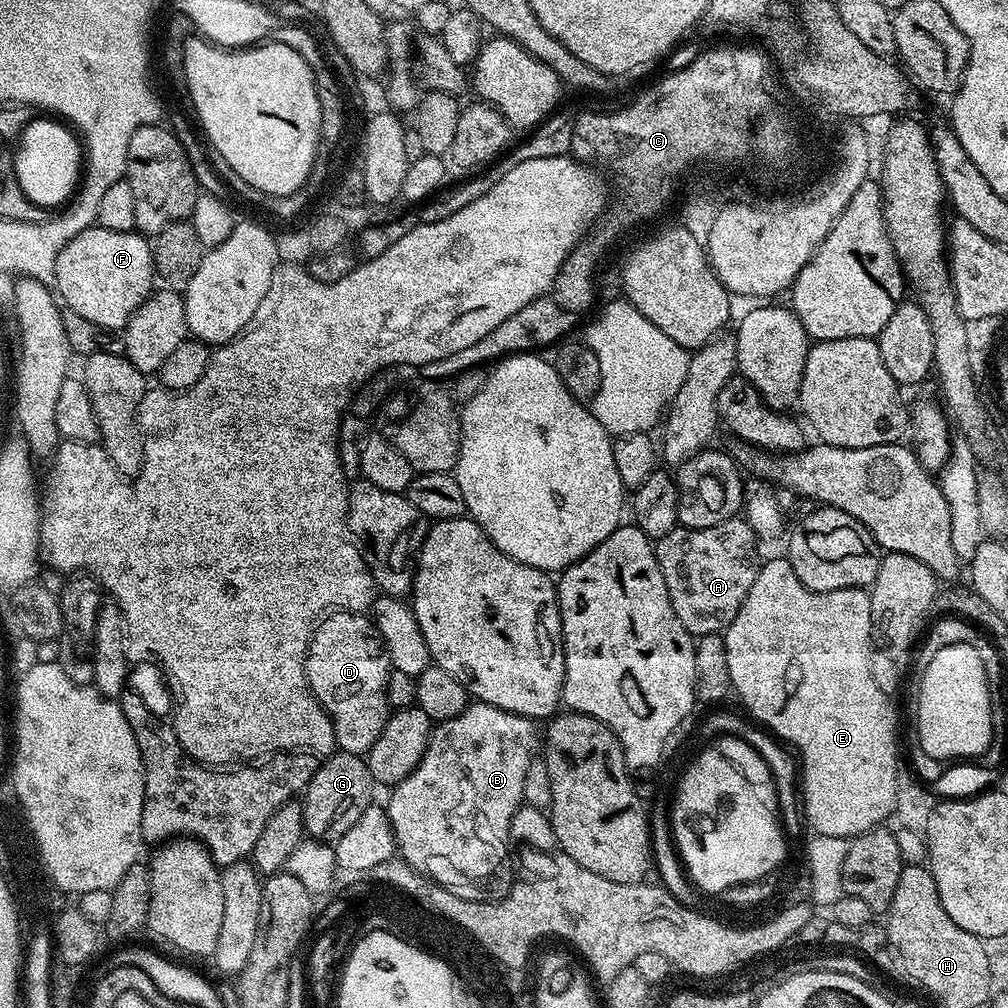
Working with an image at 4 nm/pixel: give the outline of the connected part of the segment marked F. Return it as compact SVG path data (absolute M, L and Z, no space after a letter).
M99 226L82 230L82 234L70 238L66 246L62 246L56 259L54 275L56 275L54 288L63 307L74 310L74 314L82 314L82 318L94 322L105 330L123 330L141 302L152 295L154 291L152 283L157 283L158 280L156 264L152 260L152 245L147 235L135 230L119 232Z

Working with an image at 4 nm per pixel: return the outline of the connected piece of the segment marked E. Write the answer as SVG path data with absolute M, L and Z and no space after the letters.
M787 558L780 560L765 559L758 570L758 578L754 578L754 586L750 586L750 594L742 602L734 622L724 629L724 645L726 646L726 666L730 666L730 682L734 696L744 703L744 708L753 716L757 725L763 726L769 733L775 734L781 741L793 744L800 751L802 762L802 812L812 823L813 833L821 832L827 836L842 836L855 838L879 829L888 815L893 815L896 808L897 771L896 764L896 708L893 701L882 690L878 690L874 682L874 674L870 674L870 658L874 651L874 629L872 626L872 611L870 610L870 595L863 588L847 588L833 592L812 592L794 574Z

